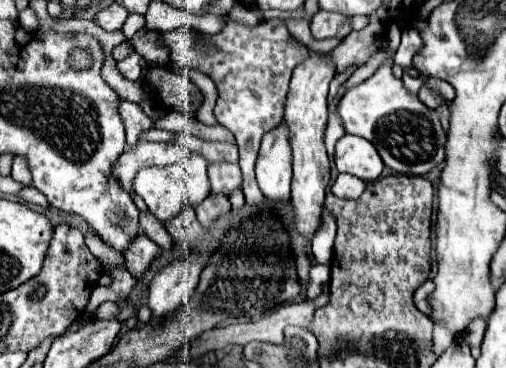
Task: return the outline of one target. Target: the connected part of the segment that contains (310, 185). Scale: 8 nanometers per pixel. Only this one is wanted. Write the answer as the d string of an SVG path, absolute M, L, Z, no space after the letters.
M311 53L293 71L291 89L285 105L285 117L283 117L291 129L291 149L293 149L291 201L295 207L295 225L297 231L307 239L311 239L321 225L325 187L329 183L325 127L327 127L327 93L333 77L335 77L335 63L331 63L331 57L327 57L325 53Z

